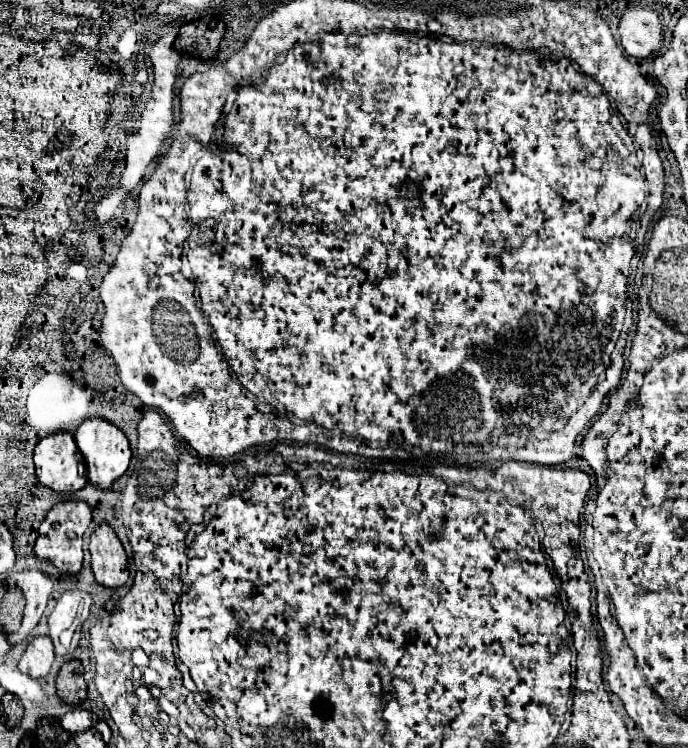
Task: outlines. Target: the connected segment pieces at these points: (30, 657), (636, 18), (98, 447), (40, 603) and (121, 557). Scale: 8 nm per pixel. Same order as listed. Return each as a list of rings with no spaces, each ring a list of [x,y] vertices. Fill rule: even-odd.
[[[39,635],[27,645],[17,667],[19,671],[31,675],[33,679],[41,679],[49,673],[51,665],[53,665],[53,643],[47,635]]]
[[[651,7],[627,9],[619,25],[621,45],[635,59],[649,59],[663,47],[663,25]]]
[[[93,417],[83,421],[83,425],[79,425],[79,429],[75,431],[75,441],[87,461],[87,473],[89,473],[89,481],[95,485],[101,485],[103,489],[109,487],[115,479],[119,479],[131,461],[131,449],[129,449],[129,441],[125,437],[125,433],[115,427],[113,423]]]
[[[25,569],[21,573],[13,573],[13,575],[9,575],[7,583],[21,587],[23,593],[25,593],[25,599],[27,599],[21,625],[19,625],[17,631],[13,631],[9,635],[11,643],[21,643],[33,631],[33,627],[39,623],[39,619],[41,619],[41,615],[45,611],[47,599],[49,599],[49,595],[53,591],[53,583],[39,569]]]
[[[101,523],[91,535],[91,565],[95,579],[109,589],[125,585],[129,577],[127,553],[107,523]]]

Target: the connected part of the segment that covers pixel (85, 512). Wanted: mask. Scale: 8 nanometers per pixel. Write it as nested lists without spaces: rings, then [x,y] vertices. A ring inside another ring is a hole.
[[[65,501],[51,507],[39,527],[35,553],[39,559],[51,561],[63,573],[77,573],[83,563],[83,533],[91,523],[91,507],[85,501]]]

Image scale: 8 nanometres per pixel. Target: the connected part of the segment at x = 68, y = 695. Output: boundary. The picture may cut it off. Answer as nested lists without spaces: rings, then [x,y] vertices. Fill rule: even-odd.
[[[71,659],[61,665],[55,683],[57,683],[59,699],[69,705],[81,703],[87,695],[87,683],[83,679],[83,665],[77,659]]]

